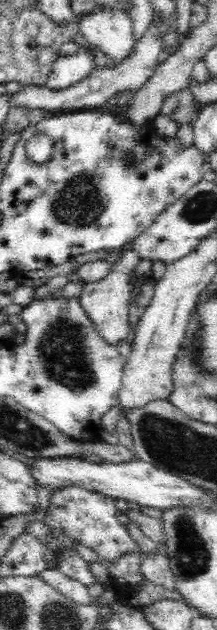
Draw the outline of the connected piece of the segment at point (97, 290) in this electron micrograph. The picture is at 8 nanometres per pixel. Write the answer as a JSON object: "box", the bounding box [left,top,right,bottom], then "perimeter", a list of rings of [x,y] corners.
{"box":[77,249,140,346],"perimeter":[[[132,249],[123,252],[114,269],[111,269],[101,281],[86,284],[77,297],[79,306],[83,308],[83,314],[93,326],[93,331],[107,346],[121,346],[129,335],[129,301],[133,282],[129,275],[135,271],[140,261]]]}

